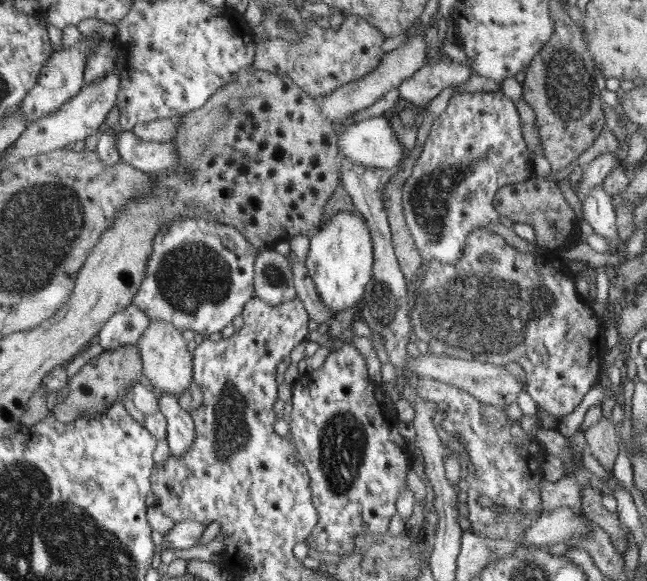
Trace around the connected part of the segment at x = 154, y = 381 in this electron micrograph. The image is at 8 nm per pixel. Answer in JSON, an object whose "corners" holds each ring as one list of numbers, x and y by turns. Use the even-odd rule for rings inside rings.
{"corners":[[152,320,137,340,137,346,141,349,141,358,144,361,144,383,156,392,172,393,180,398,180,393,192,383,192,358,186,350,182,331,172,323]]}

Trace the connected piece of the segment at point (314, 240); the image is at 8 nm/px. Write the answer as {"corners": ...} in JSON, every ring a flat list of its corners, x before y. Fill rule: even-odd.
{"corners":[[354,208,340,211,333,218,326,219,309,237,309,251,304,263,314,279,320,299,334,313,358,305,364,299,366,287,373,279,373,234,365,217]]}

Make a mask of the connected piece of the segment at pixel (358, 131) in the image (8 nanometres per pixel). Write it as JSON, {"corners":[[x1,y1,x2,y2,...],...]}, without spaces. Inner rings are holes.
{"corners":[[384,116,369,117,337,134,340,156,378,170,396,168,404,156,398,134]]}

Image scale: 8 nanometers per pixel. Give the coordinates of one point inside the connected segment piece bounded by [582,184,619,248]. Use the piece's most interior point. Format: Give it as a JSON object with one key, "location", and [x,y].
{"location":[597,207]}

